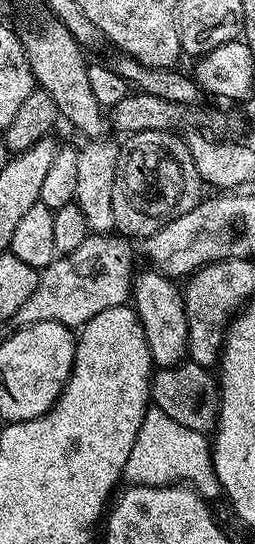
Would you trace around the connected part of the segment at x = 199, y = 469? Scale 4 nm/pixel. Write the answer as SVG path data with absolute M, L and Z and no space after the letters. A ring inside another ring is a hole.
M150 408L144 414L142 428L138 428L138 436L134 440L134 448L130 448L130 460L126 460L124 478L133 486L170 486L173 484L187 484L205 500L220 498L222 491L220 481L214 472L212 463L212 447L209 439L203 434L194 432L190 428L182 428L182 424L170 420L166 412Z

